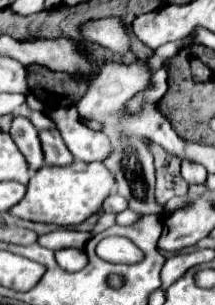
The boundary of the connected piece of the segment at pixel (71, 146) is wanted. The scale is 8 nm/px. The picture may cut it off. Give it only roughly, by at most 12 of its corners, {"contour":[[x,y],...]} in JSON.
{"contour":[[73,107],[51,113],[75,161],[103,161],[109,141],[69,119]]}

